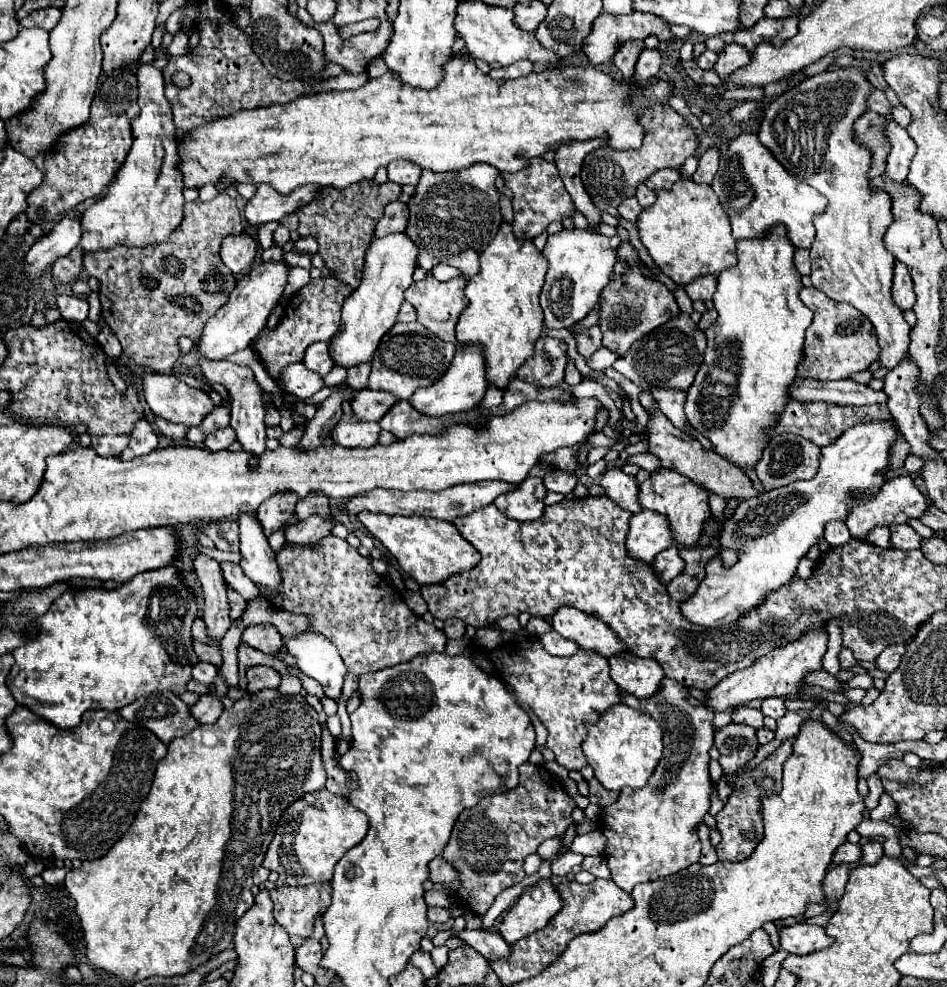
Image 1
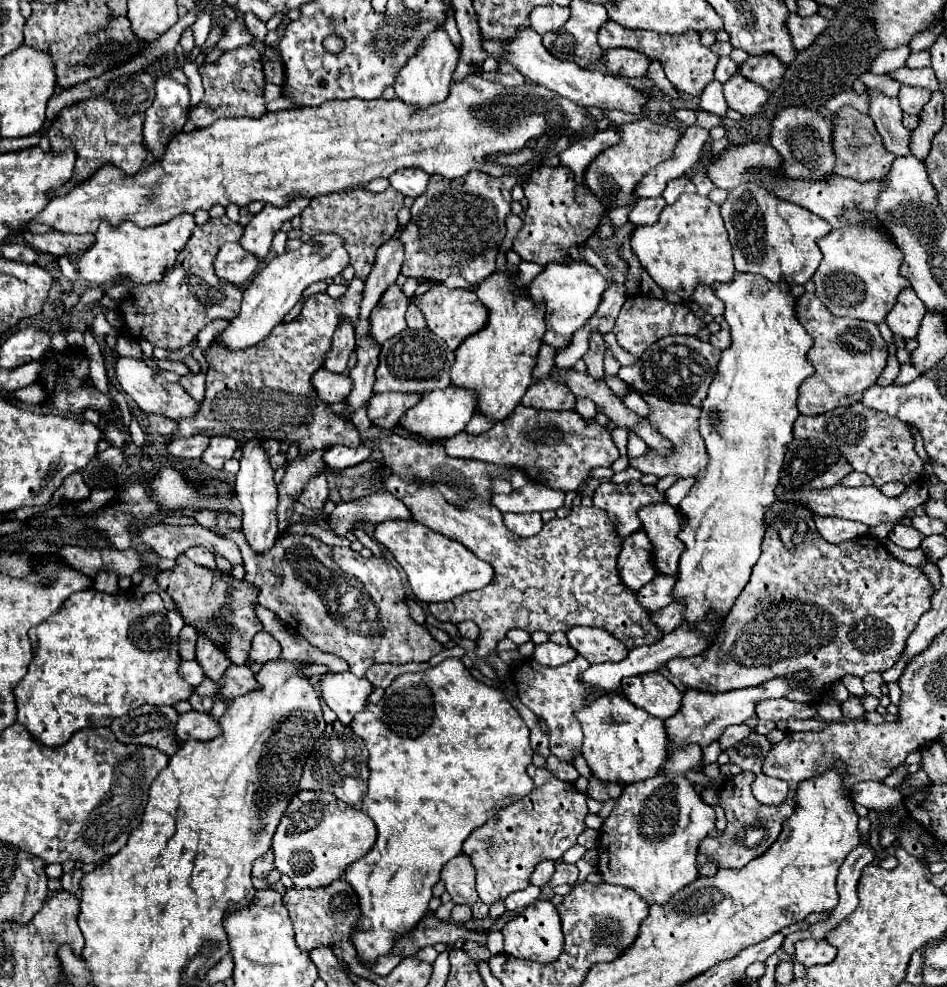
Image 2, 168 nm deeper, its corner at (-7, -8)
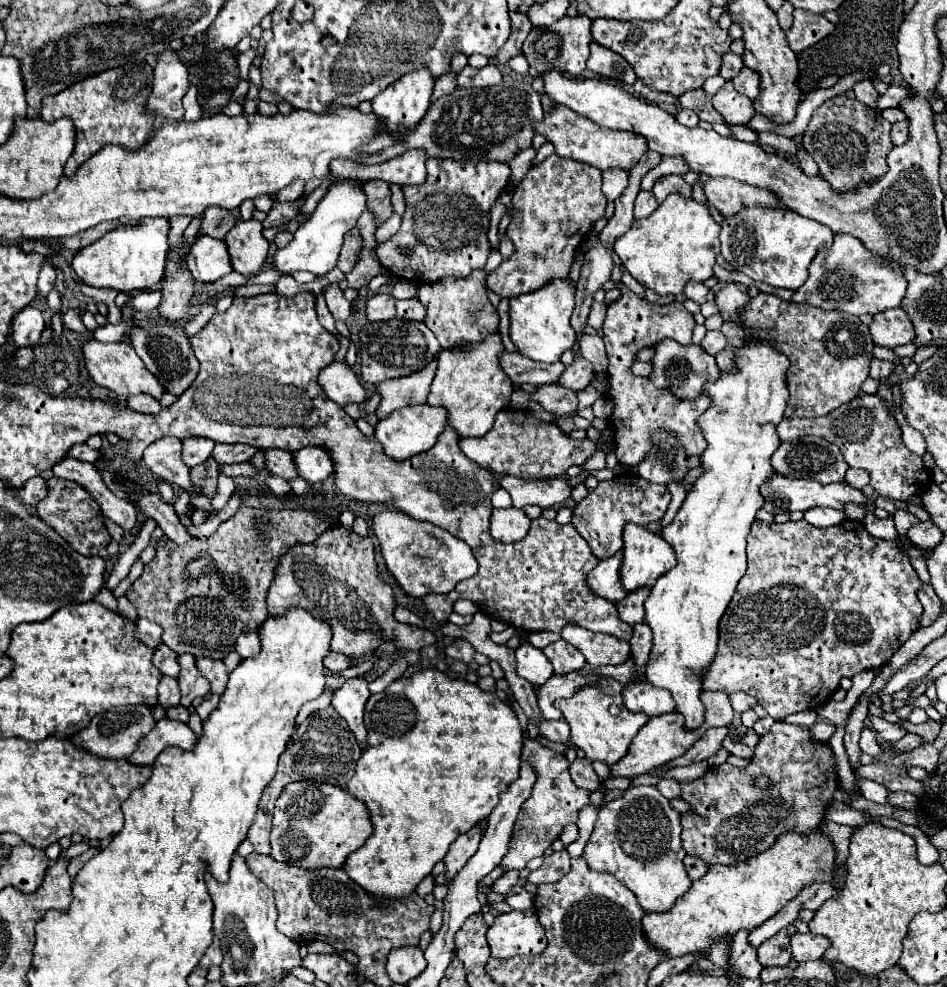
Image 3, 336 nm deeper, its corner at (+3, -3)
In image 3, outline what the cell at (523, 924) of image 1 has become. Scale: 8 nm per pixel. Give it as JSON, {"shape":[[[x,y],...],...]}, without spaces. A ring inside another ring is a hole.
{"shape":[[[506,912],[496,916],[486,934],[490,956],[504,960],[520,954],[542,954],[546,948],[544,928],[536,912]]]}

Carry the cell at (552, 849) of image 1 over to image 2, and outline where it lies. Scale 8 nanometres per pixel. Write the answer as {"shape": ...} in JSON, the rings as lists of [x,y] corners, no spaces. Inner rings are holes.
{"shape":[[[544,861],[544,863],[538,863],[532,877],[530,877],[530,883],[532,885],[538,885],[538,887],[544,887],[548,883],[548,879],[552,877],[552,871],[554,871],[554,861]]]}

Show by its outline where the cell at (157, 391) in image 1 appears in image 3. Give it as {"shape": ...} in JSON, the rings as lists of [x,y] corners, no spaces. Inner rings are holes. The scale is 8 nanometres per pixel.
{"shape":[[[92,338],[92,340],[82,344],[82,356],[84,356],[84,364],[86,364],[86,370],[88,370],[90,378],[98,386],[104,386],[104,388],[108,388],[108,390],[112,390],[116,394],[124,394],[124,396],[150,394],[154,398],[160,398],[164,394],[162,384],[154,378],[154,374],[138,358],[134,348],[130,344],[126,344],[126,342],[106,344],[106,342],[100,342],[100,340]]]}

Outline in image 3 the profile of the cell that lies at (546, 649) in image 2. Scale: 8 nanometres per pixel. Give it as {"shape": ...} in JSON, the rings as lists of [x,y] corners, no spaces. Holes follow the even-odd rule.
{"shape":[[[528,642],[516,648],[516,672],[532,686],[544,684],[554,674],[550,660],[544,656],[544,652]]]}

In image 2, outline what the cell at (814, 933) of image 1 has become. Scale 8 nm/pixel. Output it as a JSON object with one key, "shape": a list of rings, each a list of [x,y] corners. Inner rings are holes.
{"shape":[[[796,941],[796,961],[806,969],[820,963],[832,963],[836,949],[828,941]]]}

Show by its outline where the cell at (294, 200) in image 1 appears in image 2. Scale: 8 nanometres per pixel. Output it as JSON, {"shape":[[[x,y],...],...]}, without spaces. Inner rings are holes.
{"shape":[[[302,197],[302,199],[294,199],[286,207],[264,205],[264,209],[260,213],[252,215],[248,225],[244,227],[244,235],[240,239],[240,245],[248,253],[256,255],[258,259],[264,259],[268,255],[270,243],[272,243],[276,231],[280,231],[282,223],[300,215],[308,207],[308,203],[310,203],[310,199]]]}

